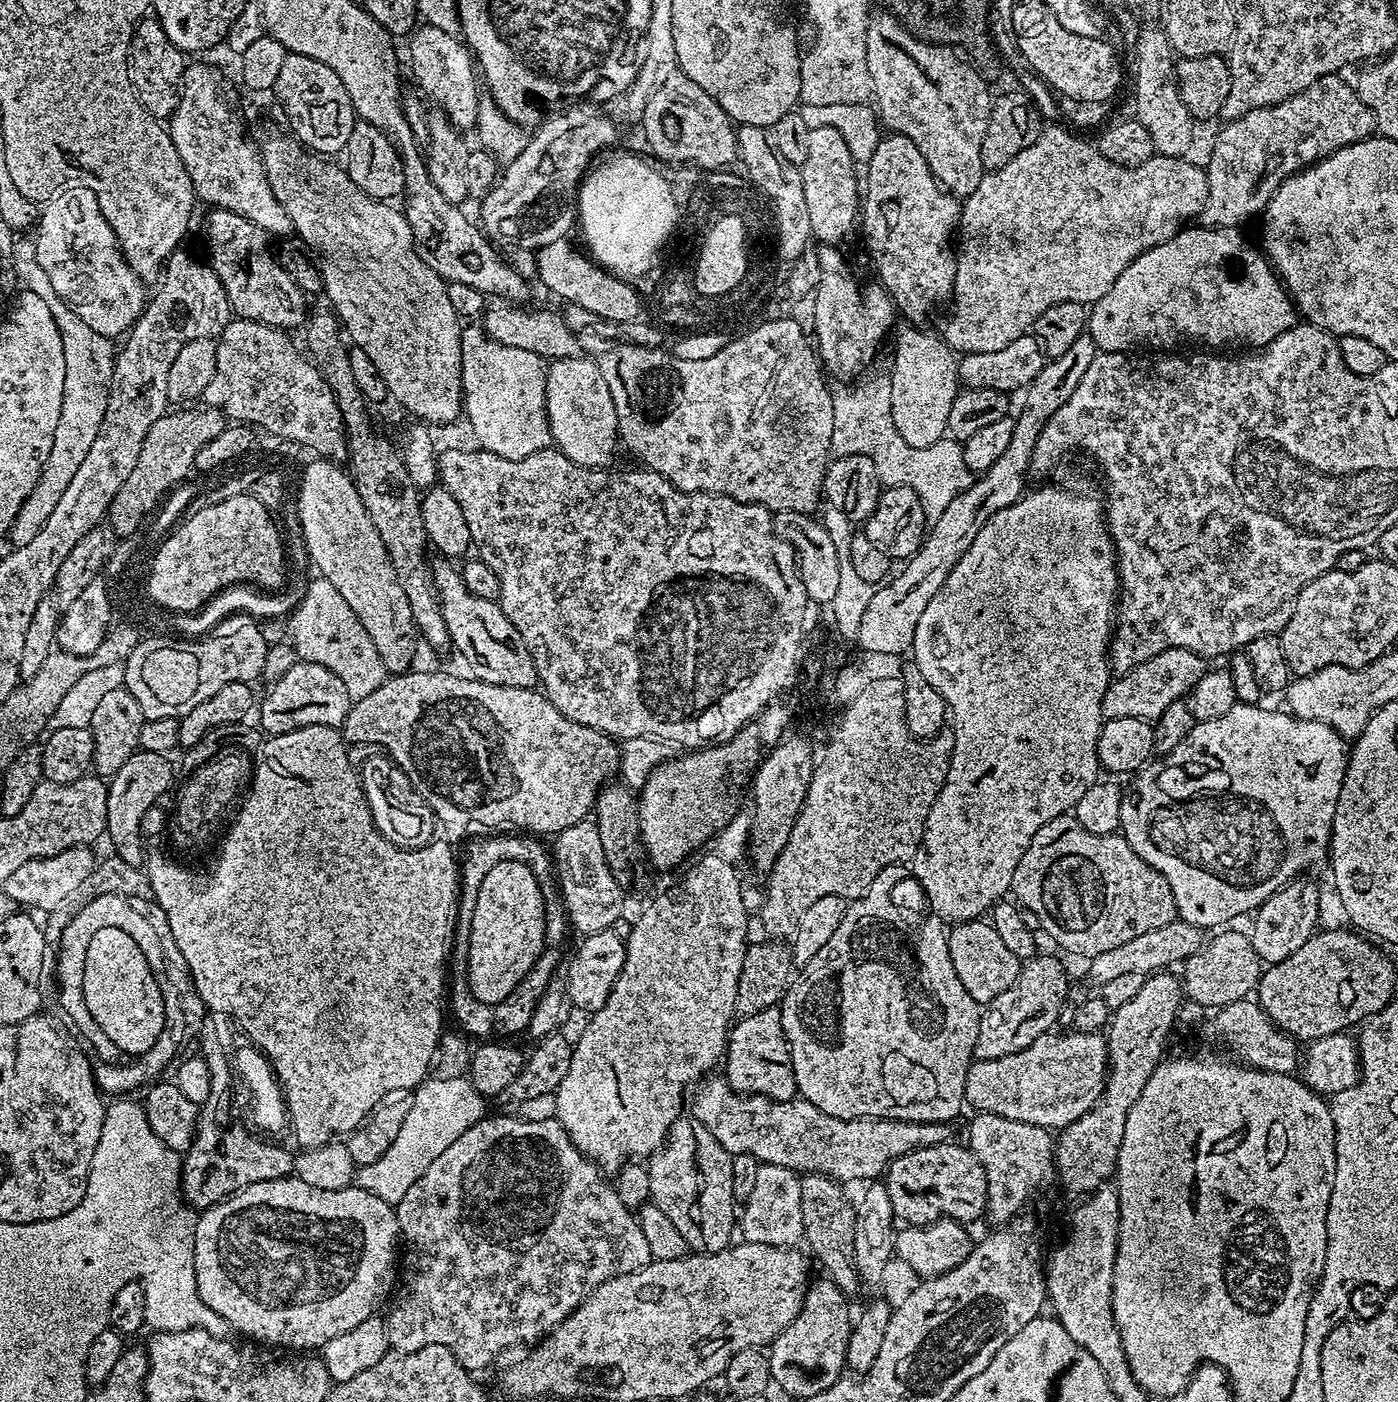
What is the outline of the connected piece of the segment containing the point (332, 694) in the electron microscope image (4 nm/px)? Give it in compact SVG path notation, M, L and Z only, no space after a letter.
M298 662L294 666L290 667L290 670L282 676L280 681L277 681L276 683L272 684L270 686L270 691L264 698L264 701L259 701L258 704L258 716L260 712L260 728L262 731L264 731L264 734L267 734L268 736L278 736L282 732L292 732L296 728L305 728L306 726L327 726L324 720L328 720L328 716L332 716L332 720L339 720L341 724L343 724L344 719L346 718L346 714L348 713L349 707L350 707L350 701L348 698L348 691L346 688L340 688L340 685L342 685L342 681L337 678L337 676L332 673L330 670L326 670L326 666L322 666L321 664L309 664L307 662Z

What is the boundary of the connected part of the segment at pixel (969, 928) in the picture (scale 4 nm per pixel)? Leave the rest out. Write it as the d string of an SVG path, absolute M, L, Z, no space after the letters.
M983 919L969 920L967 924L957 924L947 933L950 946L950 962L954 962L954 970L958 978L962 978L962 986L974 998L976 1003L983 1006L989 1004L1002 990L1006 990L1015 982L1022 967L1022 961L1010 950L1006 950L1002 938Z

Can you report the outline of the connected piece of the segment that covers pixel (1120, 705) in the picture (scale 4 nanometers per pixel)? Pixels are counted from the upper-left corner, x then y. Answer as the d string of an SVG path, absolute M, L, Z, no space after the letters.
M1185 648L1162 650L1162 654L1154 654L1146 662L1131 668L1119 678L1109 683L1106 694L1102 698L1102 710L1105 717L1142 718L1155 722L1170 706L1170 702L1183 700L1191 693L1194 685L1204 676L1206 671L1205 657L1194 654Z

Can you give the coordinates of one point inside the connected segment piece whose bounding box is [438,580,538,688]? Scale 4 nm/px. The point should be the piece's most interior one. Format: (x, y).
(478, 628)

